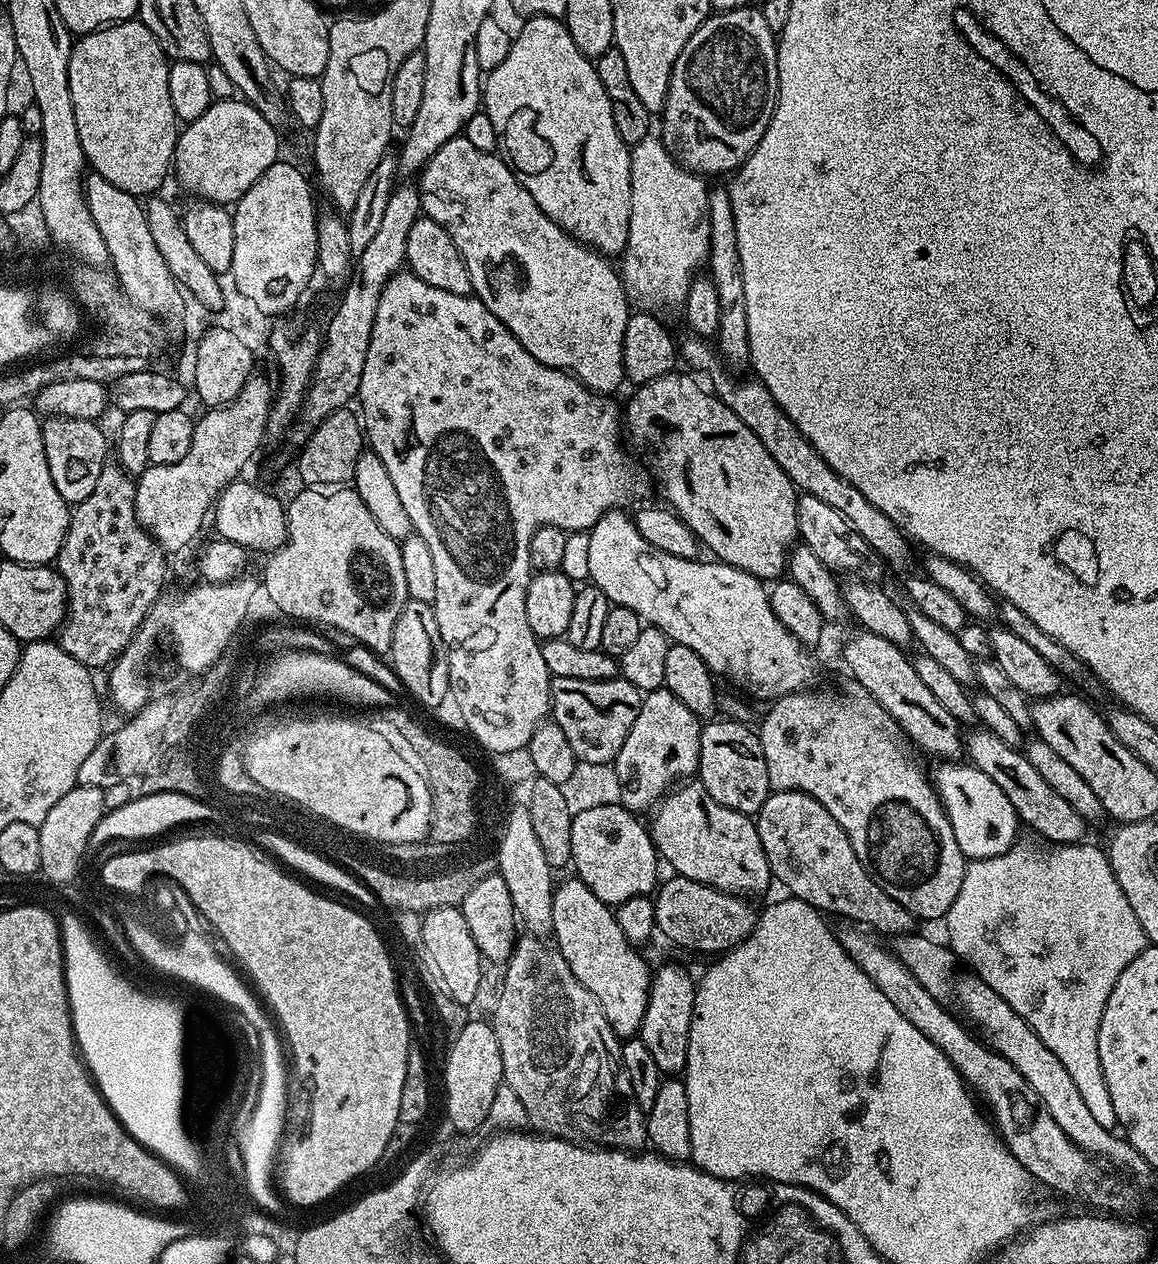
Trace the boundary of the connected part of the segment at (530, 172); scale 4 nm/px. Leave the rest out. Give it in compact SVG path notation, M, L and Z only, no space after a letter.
M530 16L523 21L520 33L515 33L510 54L506 54L506 59L502 61L502 66L498 66L492 72L487 73L482 84L482 111L490 118L494 125L494 131L498 134L496 147L499 155L503 157L509 168L518 178L520 185L529 192L538 202L538 206L544 214L551 218L558 226L562 226L574 239L586 244L590 248L595 248L597 252L612 258L623 253L628 241L628 231L630 230L630 202L632 201L632 187L630 186L630 162L632 153L629 145L624 143L624 139L618 134L618 126L614 122L614 110L610 110L610 98L606 94L606 86L602 86L602 78L598 78L596 65L589 57L574 46L574 38L570 38L570 30L564 25L563 19L554 16Z

